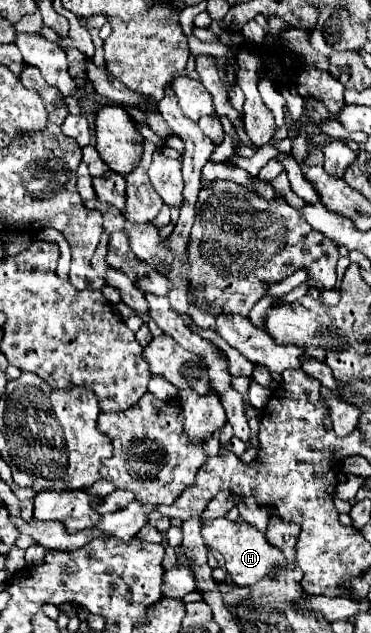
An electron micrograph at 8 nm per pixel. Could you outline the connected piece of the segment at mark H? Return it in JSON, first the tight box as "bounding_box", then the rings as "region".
{"bounding_box":[201,517,285,587],"region":[[[219,517],[219,519],[211,519],[211,521],[203,521],[201,535],[203,535],[207,547],[217,549],[225,557],[225,571],[233,579],[233,583],[239,587],[249,587],[249,585],[265,579],[273,571],[275,565],[285,561],[283,553],[279,549],[275,549],[273,545],[269,545],[265,541],[265,535],[261,531],[253,529],[253,525],[249,525],[249,523],[235,523],[235,521],[227,521],[227,519]]]}

